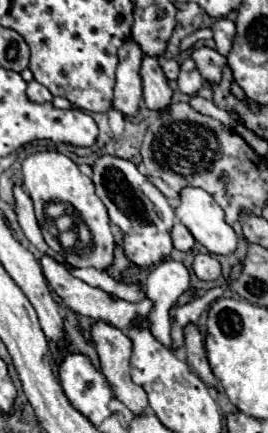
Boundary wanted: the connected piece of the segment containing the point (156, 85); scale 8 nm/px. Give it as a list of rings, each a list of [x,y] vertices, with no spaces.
[[[143,58],[141,64],[141,78],[143,78],[143,98],[149,110],[157,110],[157,112],[165,112],[171,104],[173,98],[173,90],[157,62],[157,58]]]

